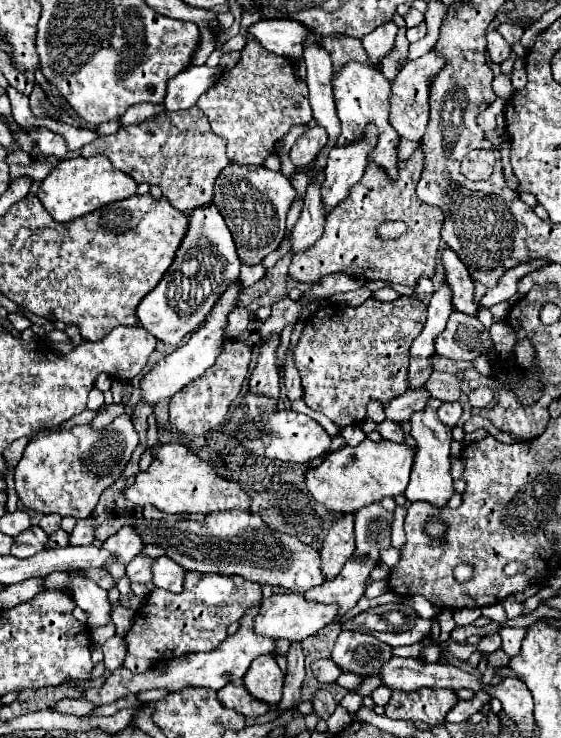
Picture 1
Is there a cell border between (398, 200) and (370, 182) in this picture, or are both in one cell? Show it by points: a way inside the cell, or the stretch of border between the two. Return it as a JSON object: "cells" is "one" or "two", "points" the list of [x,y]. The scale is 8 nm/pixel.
{"cells":"one","points":[[388,183]]}

